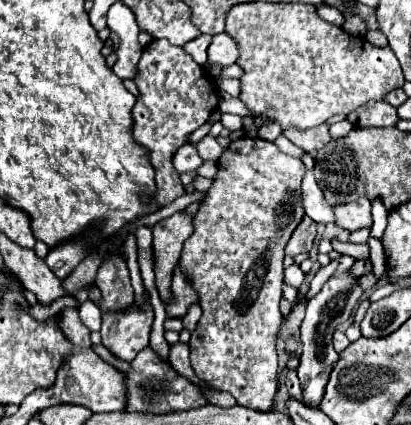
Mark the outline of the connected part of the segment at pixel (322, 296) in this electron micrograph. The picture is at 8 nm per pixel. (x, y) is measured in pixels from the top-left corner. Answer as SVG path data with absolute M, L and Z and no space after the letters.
M344 255L336 273L324 283L324 287L320 289L318 295L308 299L308 305L306 305L306 317L302 321L302 335L300 335L302 355L300 355L300 367L296 371L298 371L300 385L302 385L304 403L312 409L320 409L320 399L324 397L324 387L328 385L328 375L332 373L332 367L338 359L338 353L332 347L332 333L334 333L336 325L340 325L342 321L346 321L352 315L352 309L358 305L358 301L362 299L362 293L364 293L362 287L356 285L354 279L346 277L346 271L352 263L354 263L354 257Z

